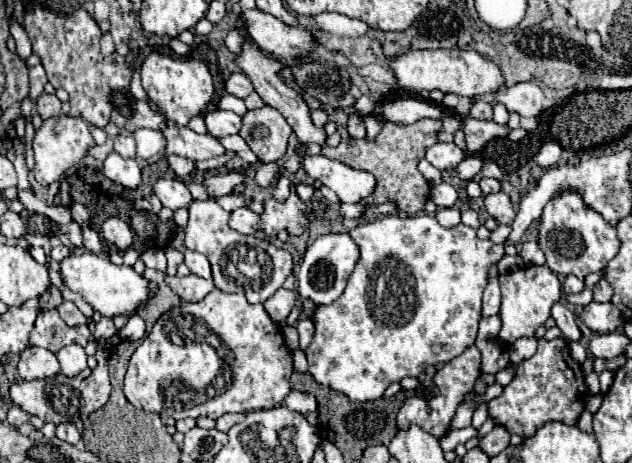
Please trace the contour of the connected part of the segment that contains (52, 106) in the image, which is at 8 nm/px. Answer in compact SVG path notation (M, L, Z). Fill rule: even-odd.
M42 93L36 101L36 109L40 113L42 119L48 119L48 117L54 117L54 115L60 115L60 109L62 109L62 101L56 97L56 95L48 95L48 93Z

